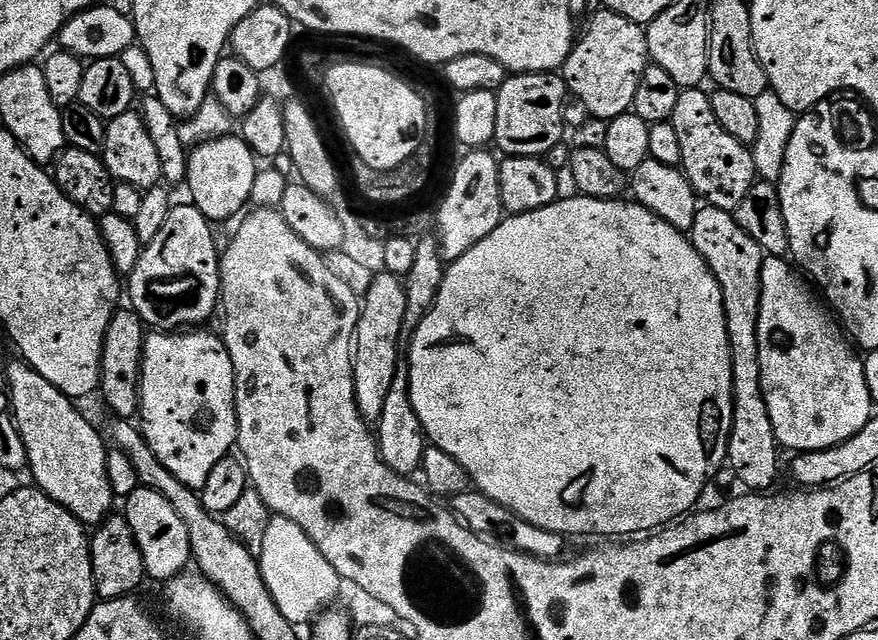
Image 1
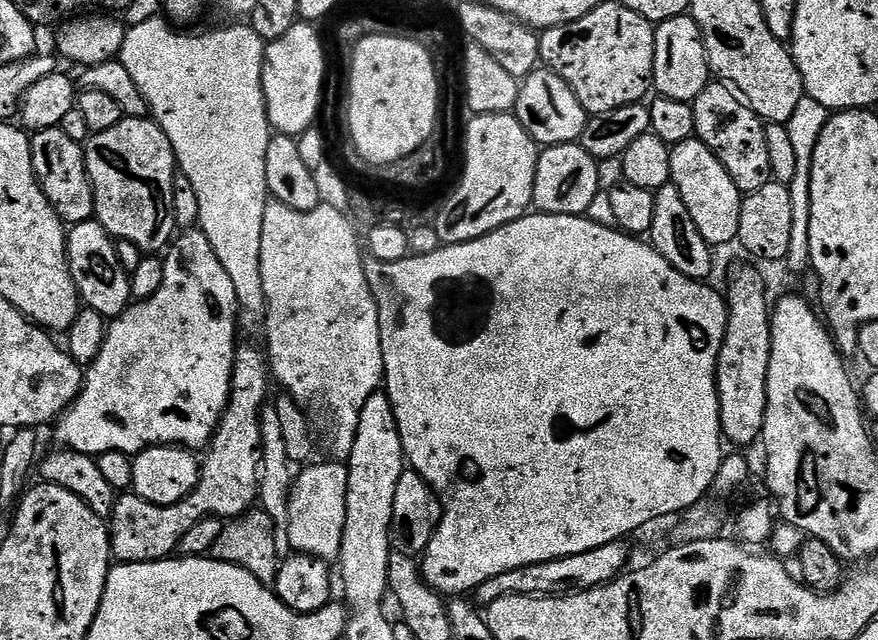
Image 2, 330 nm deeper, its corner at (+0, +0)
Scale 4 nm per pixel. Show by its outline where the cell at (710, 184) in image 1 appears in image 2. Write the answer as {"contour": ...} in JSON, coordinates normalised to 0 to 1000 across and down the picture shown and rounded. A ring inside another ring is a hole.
{"contour":[[[808,128],[787,164],[790,172],[792,217],[813,234],[818,253],[827,259],[827,272],[836,278],[836,291],[841,291],[844,303],[868,297],[868,291],[880,286],[871,189],[843,155],[831,133]]]}

